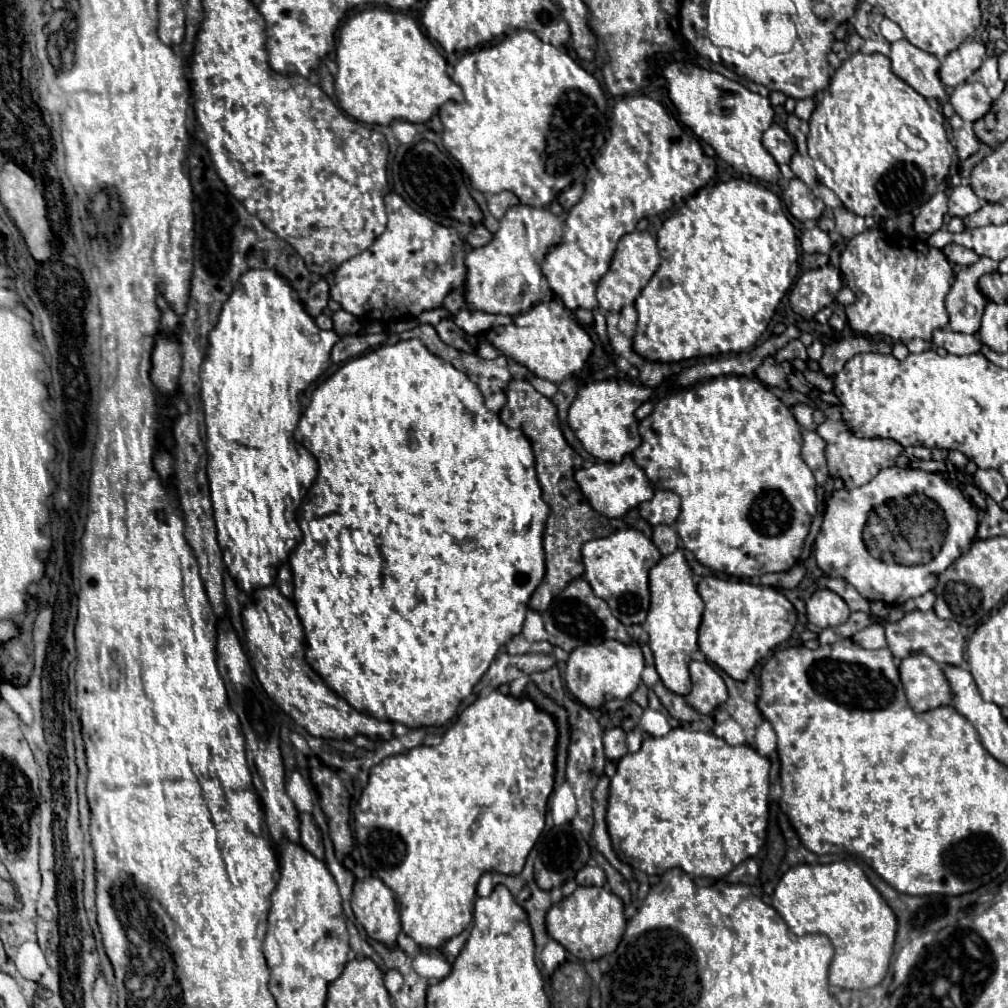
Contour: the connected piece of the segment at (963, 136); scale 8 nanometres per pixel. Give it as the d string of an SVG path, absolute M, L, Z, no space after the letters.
M961 127L961 129L953 131L953 137L955 137L955 147L959 153L959 159L967 159L969 155L973 155L979 149L979 139L975 137L973 129Z

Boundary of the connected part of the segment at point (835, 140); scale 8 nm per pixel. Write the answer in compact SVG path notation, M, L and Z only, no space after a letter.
M879 53L851 55L851 59L843 61L835 71L829 85L829 95L831 97L823 97L821 105L809 119L811 131L807 137L807 147L809 157L815 163L819 183L835 191L841 203L851 213L861 217L871 215L887 219L901 213L911 213L915 207L929 201L939 183L949 175L955 147L947 137L945 117L913 87L893 75L889 57Z

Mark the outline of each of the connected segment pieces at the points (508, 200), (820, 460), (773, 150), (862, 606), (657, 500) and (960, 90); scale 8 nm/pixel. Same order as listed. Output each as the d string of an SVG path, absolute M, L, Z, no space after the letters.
M501 191L497 195L487 195L487 205L489 205L489 211L495 219L501 219L507 213L507 209L517 205L517 203L519 203L519 199L511 191Z
M803 431L803 449L801 457L807 463L807 467L813 471L817 485L825 485L829 479L827 471L827 459L825 459L825 441L815 431Z
M773 123L765 133L763 133L763 147L773 155L773 159L781 163L789 163L795 149L795 141L787 135L787 131L777 123Z
M849 589L847 595L843 595L843 599L847 601L847 605L849 605L851 611L869 611L867 601L865 601L865 599L855 591L855 589Z
M655 491L653 499L639 505L641 517L645 517L651 525L659 523L673 525L679 517L679 509L681 509L681 499L673 491Z
M963 81L961 85L957 85L949 95L949 101L955 107L955 113L963 121L971 123L981 119L991 109L993 103L987 89L977 81Z

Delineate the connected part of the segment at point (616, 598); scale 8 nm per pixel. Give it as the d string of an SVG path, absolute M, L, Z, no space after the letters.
M635 529L615 531L605 539L587 541L581 553L585 563L583 577L593 587L595 595L607 601L611 613L623 625L643 623L649 611L649 569L661 559L661 553L651 539Z

